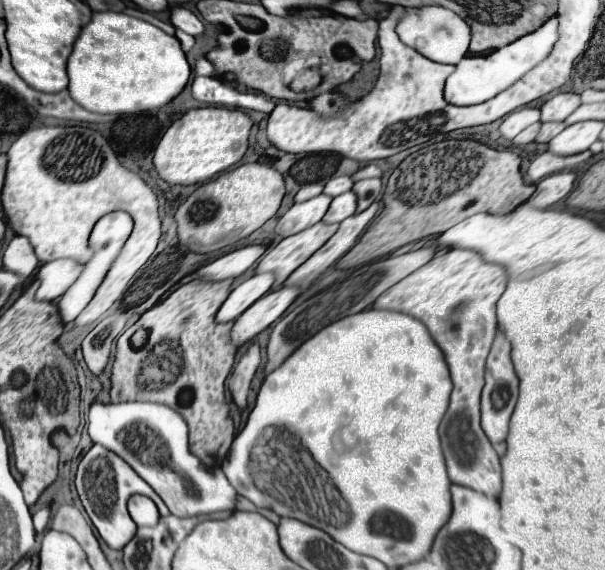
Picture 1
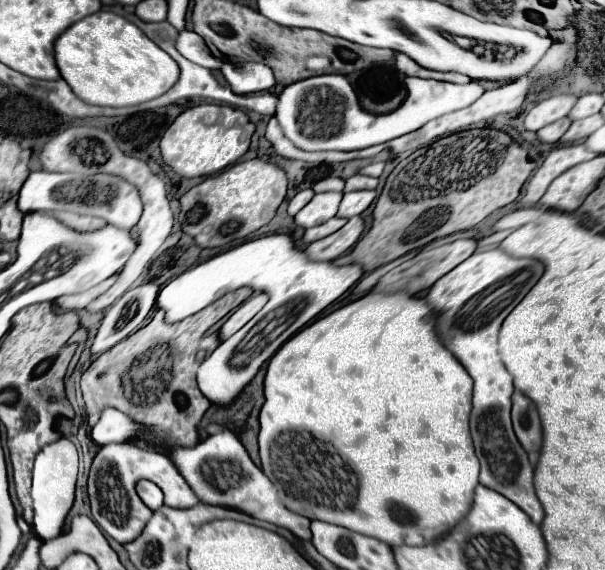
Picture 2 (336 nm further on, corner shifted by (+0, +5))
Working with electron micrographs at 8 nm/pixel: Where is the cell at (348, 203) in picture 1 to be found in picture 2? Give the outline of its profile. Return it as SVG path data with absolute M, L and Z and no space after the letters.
M361 190L361 192L347 192L343 196L343 202L339 206L337 216L341 218L353 218L359 216L361 212L365 212L369 208L369 204L375 200L375 190Z

